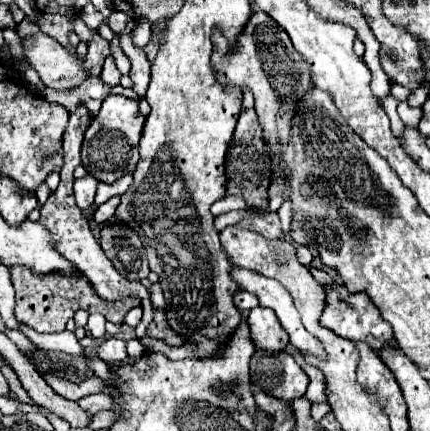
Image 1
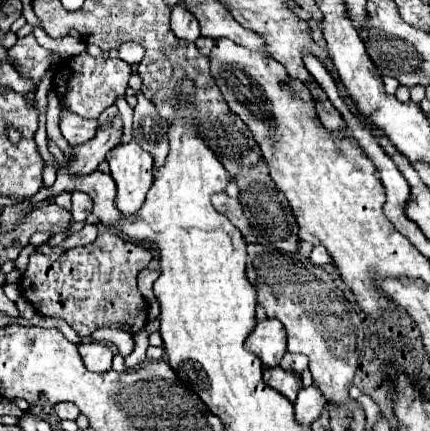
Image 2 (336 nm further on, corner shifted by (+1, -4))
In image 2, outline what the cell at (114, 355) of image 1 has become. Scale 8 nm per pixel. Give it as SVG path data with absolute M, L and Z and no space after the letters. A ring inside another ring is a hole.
M88 342L88 344L78 344L80 356L84 360L84 366L90 372L108 372L112 368L112 350L106 344L100 342Z

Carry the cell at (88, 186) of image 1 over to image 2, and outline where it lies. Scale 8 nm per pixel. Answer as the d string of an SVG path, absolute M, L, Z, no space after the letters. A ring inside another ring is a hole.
M72 192L72 220L74 222L84 222L88 214L92 212L92 200L84 192Z

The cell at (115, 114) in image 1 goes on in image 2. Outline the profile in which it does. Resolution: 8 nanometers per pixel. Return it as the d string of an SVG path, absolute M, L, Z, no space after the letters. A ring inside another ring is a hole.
M136 142L116 146L108 154L108 164L112 170L112 178L118 186L116 208L124 216L132 216L144 204L146 192L152 186L152 156L142 150Z

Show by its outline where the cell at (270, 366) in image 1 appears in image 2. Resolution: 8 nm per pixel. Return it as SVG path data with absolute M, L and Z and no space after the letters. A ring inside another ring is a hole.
M280 366L276 368L264 368L264 382L274 388L276 392L284 394L290 402L296 400L296 394L298 390L302 388L302 380L296 372L290 372L290 370L284 370Z

